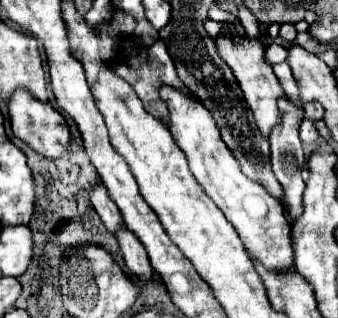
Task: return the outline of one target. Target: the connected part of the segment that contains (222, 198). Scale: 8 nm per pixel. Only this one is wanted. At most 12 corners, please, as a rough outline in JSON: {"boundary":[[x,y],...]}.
{"boundary":[[162,86],[190,172],[270,272],[292,268],[282,204],[242,174],[200,100]]}

